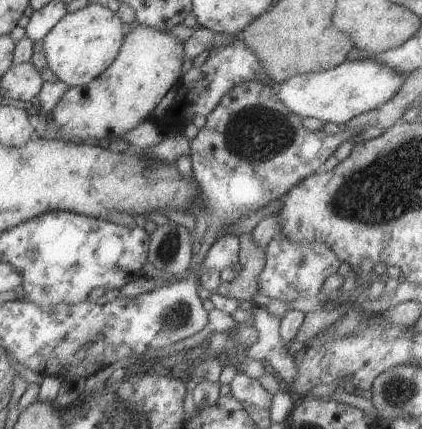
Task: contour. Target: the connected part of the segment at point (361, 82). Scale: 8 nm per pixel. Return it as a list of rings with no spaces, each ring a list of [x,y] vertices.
[[[370,59],[345,60],[342,64],[321,73],[302,73],[291,76],[284,82],[274,85],[274,94],[275,99],[283,104],[283,107],[291,112],[291,115],[297,116],[301,120],[310,117],[318,119],[323,124],[330,122],[343,127],[347,120],[372,109],[378,109],[387,100],[390,100],[397,93],[399,86],[402,86],[406,76]]]

